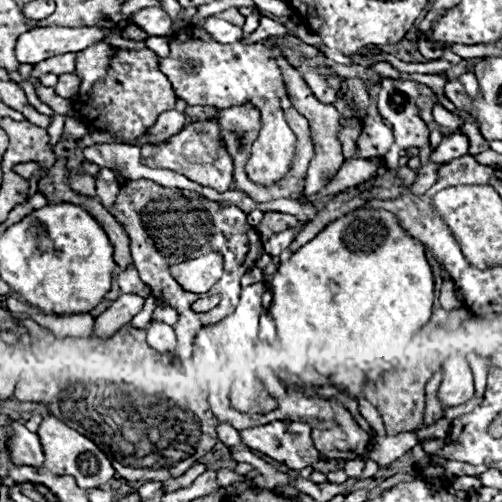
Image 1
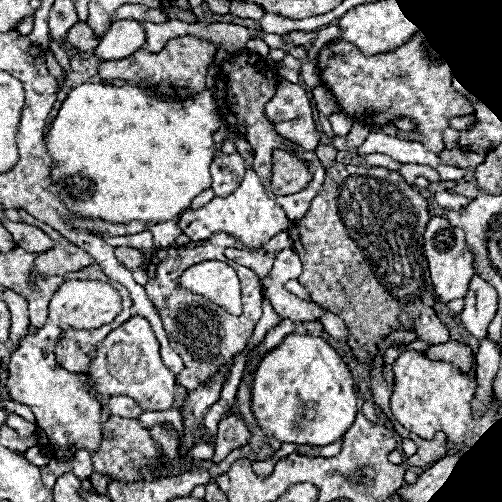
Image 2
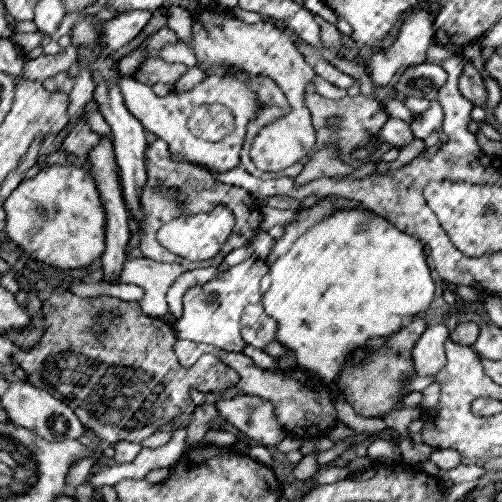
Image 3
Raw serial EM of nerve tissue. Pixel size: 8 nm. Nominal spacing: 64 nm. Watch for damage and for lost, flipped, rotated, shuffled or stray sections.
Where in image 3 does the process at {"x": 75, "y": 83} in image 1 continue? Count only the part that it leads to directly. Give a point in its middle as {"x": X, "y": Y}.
{"x": 47, "y": 66}

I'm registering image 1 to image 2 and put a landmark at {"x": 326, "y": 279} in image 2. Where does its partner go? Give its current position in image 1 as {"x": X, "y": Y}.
{"x": 122, "y": 356}

